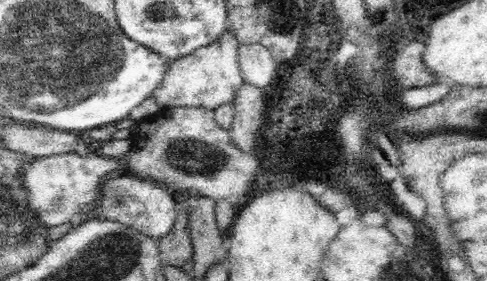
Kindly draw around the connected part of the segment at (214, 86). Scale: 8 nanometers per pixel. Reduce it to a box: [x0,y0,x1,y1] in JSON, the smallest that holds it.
[149,22,243,111]

